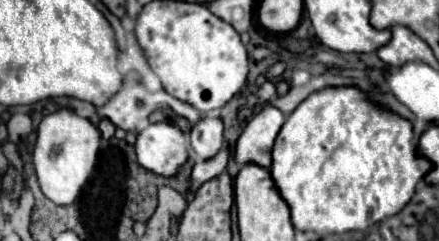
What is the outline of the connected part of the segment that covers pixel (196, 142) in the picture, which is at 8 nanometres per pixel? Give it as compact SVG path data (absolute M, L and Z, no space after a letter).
M201 117L197 123L193 123L189 137L191 137L191 149L199 157L209 159L217 155L217 151L223 147L223 119Z

